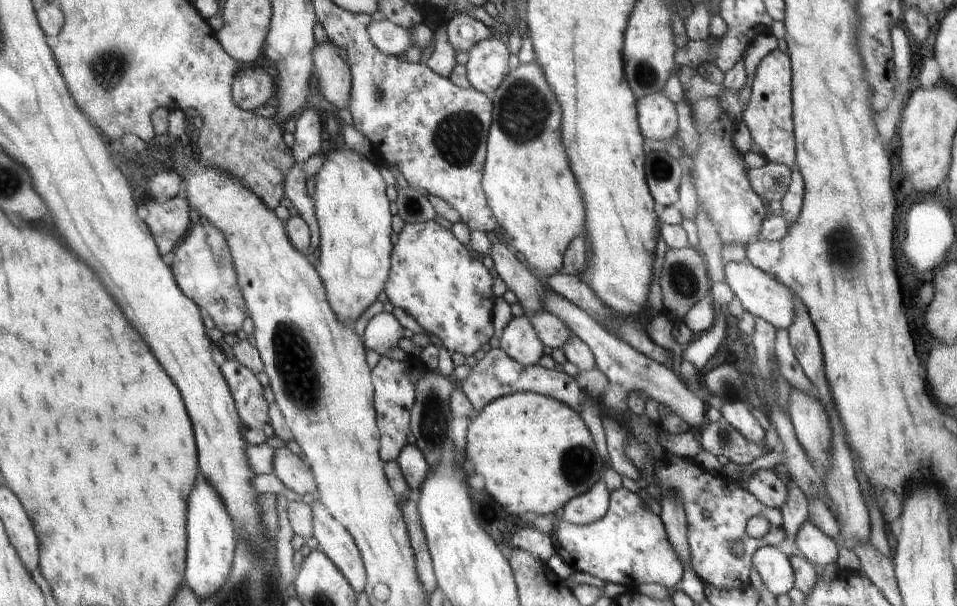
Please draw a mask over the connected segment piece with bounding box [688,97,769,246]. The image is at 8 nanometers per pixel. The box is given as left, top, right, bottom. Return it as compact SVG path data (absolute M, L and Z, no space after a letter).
M716 97L690 103L694 125L700 133L700 148L693 159L694 167L688 170L693 178L698 203L704 203L718 236L725 244L747 244L759 238L761 226L769 215L764 201L752 190L741 155L733 145L736 120L721 109Z

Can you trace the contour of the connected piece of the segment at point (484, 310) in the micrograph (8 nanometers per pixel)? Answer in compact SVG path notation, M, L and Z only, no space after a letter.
M436 221L405 223L398 233L398 242L392 252L392 266L386 285L386 300L410 314L425 332L440 340L440 344L451 353L460 352L465 357L490 342L494 336L494 292L492 278L480 258L472 258L470 250L462 246L454 234L442 228Z

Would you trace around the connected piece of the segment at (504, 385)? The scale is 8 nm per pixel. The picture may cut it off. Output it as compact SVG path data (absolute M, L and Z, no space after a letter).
M489 348L485 353L479 356L479 363L471 368L470 374L461 382L462 392L466 398L471 402L474 410L481 411L485 406L503 397L504 395L511 395L521 392L533 392L547 397L552 397L560 402L566 403L572 410L580 414L580 410L584 408L586 400L592 400L580 388L576 379L557 367L556 369L546 369L541 365L522 366L513 358L508 356L502 348Z

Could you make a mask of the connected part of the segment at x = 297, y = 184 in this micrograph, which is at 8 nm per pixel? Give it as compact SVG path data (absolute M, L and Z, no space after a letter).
M297 163L289 171L283 183L285 197L292 202L293 207L298 210L304 222L307 222L311 234L311 247L313 250L319 248L320 244L320 223L317 221L317 216L314 216L315 202L310 202L312 198L306 192L306 176L304 176L303 164Z

